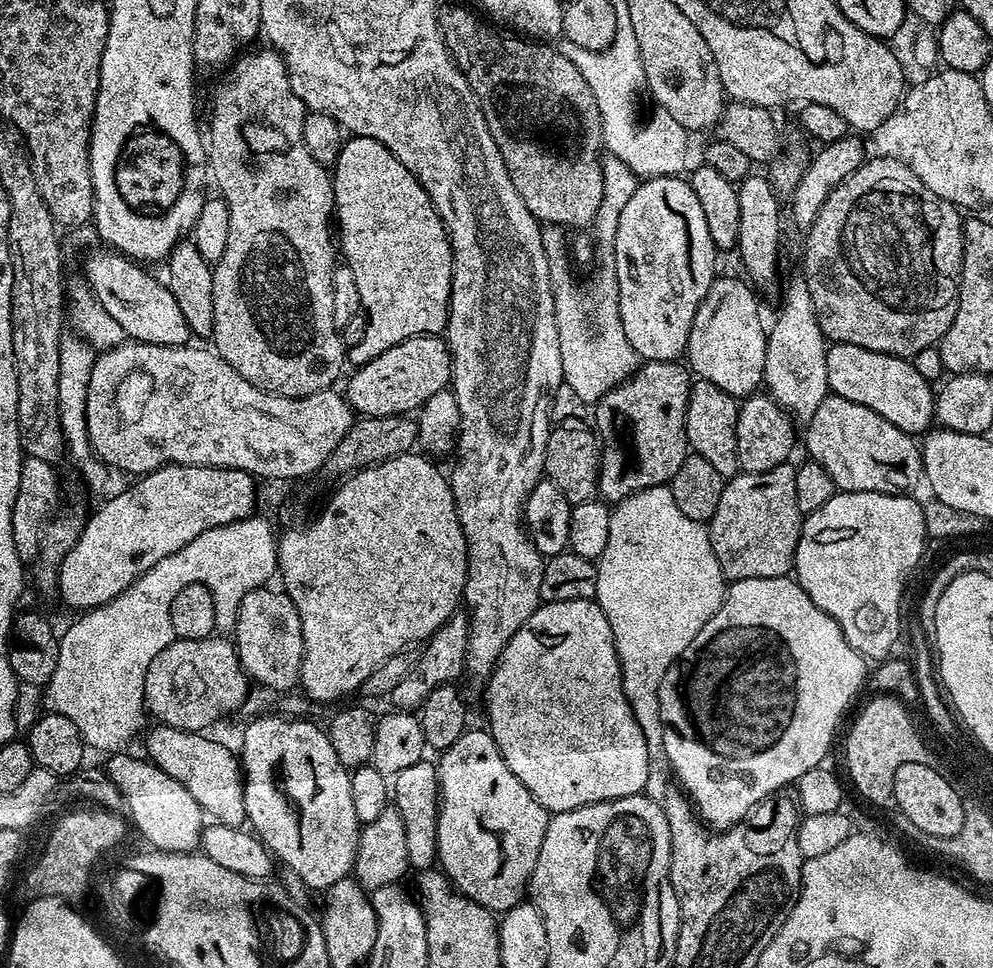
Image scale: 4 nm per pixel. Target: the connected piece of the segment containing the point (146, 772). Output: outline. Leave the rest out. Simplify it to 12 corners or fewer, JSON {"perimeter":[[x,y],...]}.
{"perimeter":[[107,757],[131,823],[161,852],[195,853],[206,814],[147,759]]}

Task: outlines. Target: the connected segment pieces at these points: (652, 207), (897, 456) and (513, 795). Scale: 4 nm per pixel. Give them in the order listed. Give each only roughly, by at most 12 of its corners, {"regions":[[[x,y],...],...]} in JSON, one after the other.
{"regions":[[[683,175],[637,183],[618,218],[622,330],[679,361],[718,275]],[[829,394],[802,444],[842,492],[911,493],[917,437]],[[492,733],[438,760],[438,864],[503,914],[550,814]]]}

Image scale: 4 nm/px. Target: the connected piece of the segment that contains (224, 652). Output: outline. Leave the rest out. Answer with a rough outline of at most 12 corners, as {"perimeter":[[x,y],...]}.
{"perimeter":[[173,639],[144,679],[166,728],[203,733],[250,677],[231,639]]}

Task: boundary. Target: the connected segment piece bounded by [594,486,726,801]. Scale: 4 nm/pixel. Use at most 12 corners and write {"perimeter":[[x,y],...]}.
{"perimeter":[[671,487],[611,509],[594,599],[670,786],[658,690],[722,606],[707,527]]}

